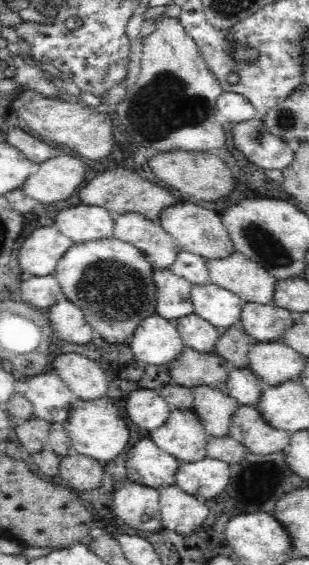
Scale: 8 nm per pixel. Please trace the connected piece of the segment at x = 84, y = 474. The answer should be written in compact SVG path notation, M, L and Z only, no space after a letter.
M71 452L61 456L58 480L66 481L75 491L91 491L101 485L104 473L100 461Z

